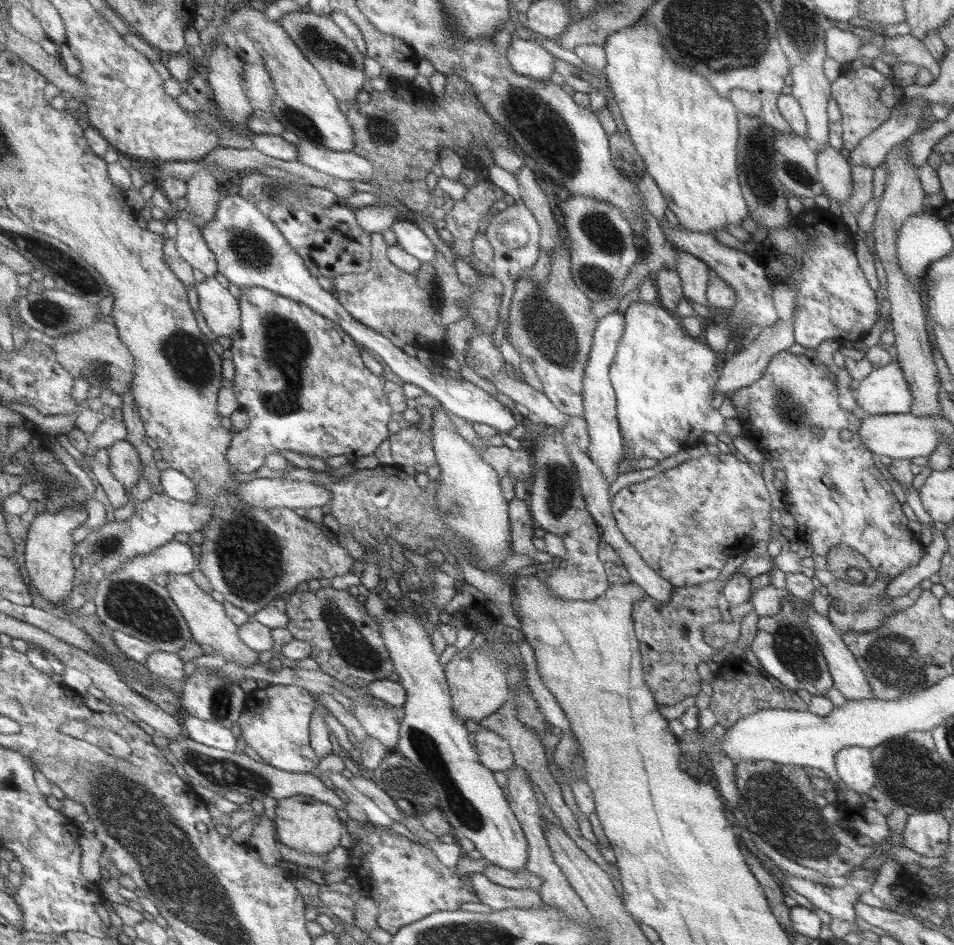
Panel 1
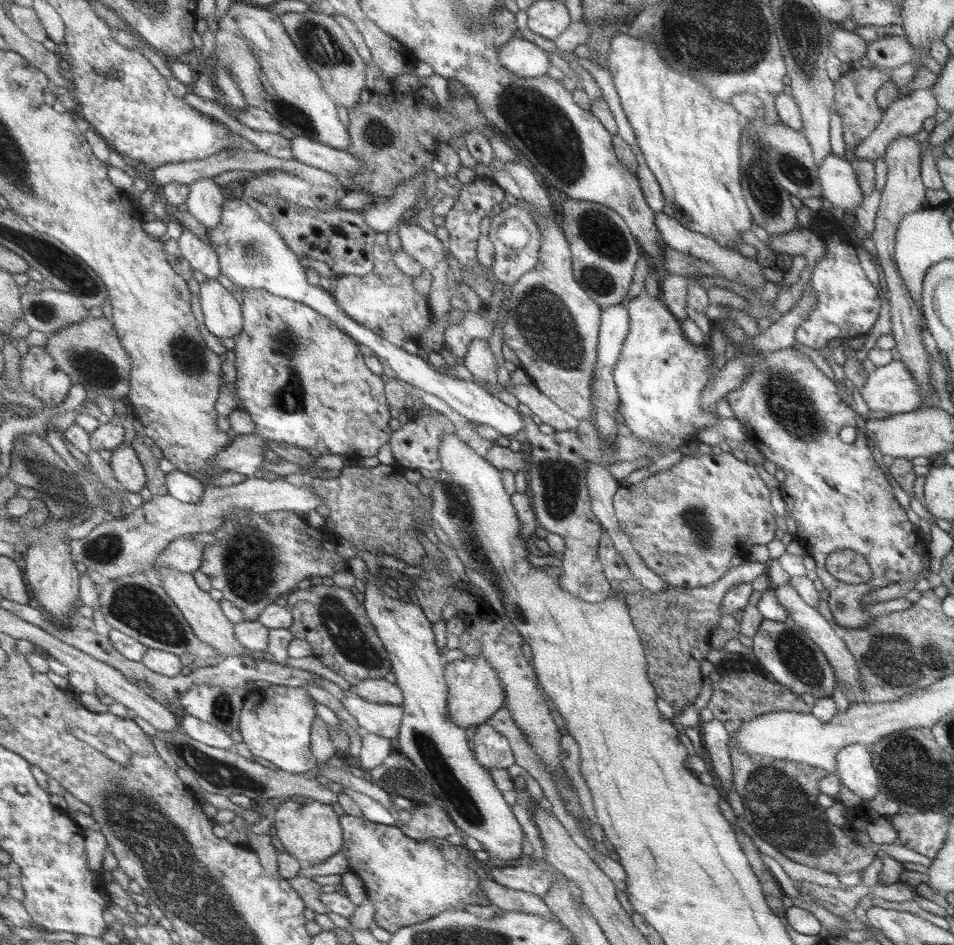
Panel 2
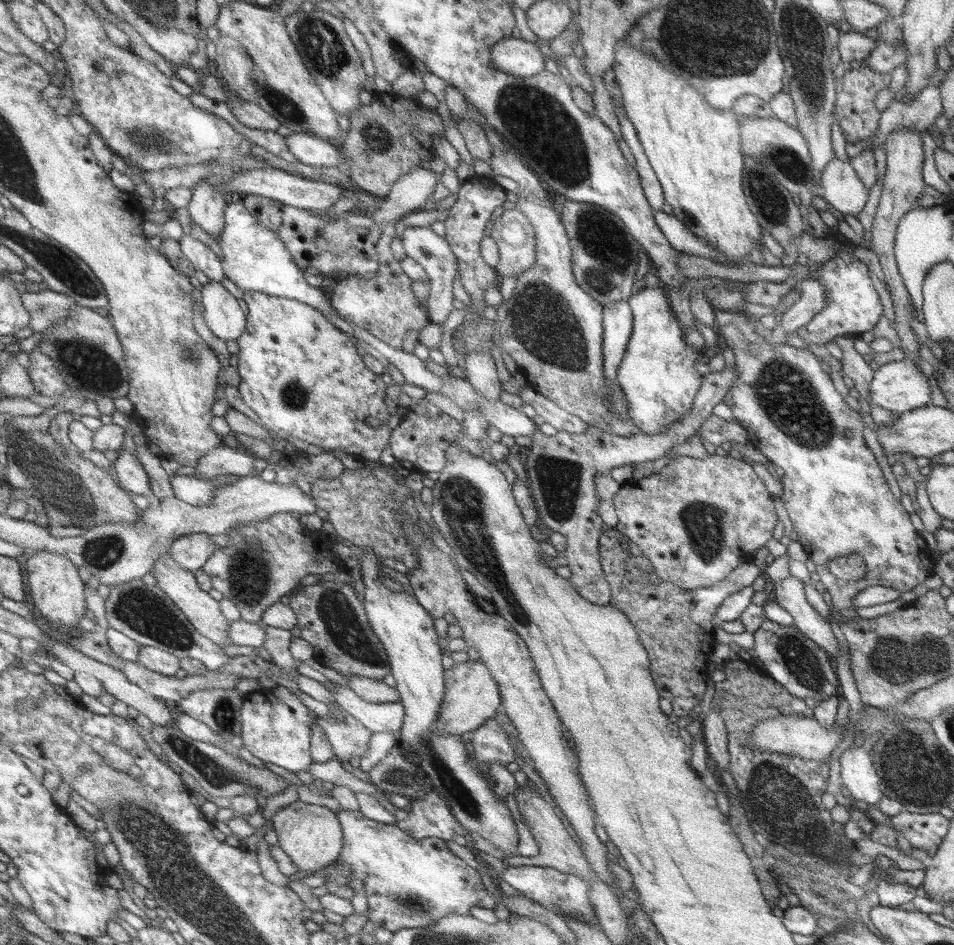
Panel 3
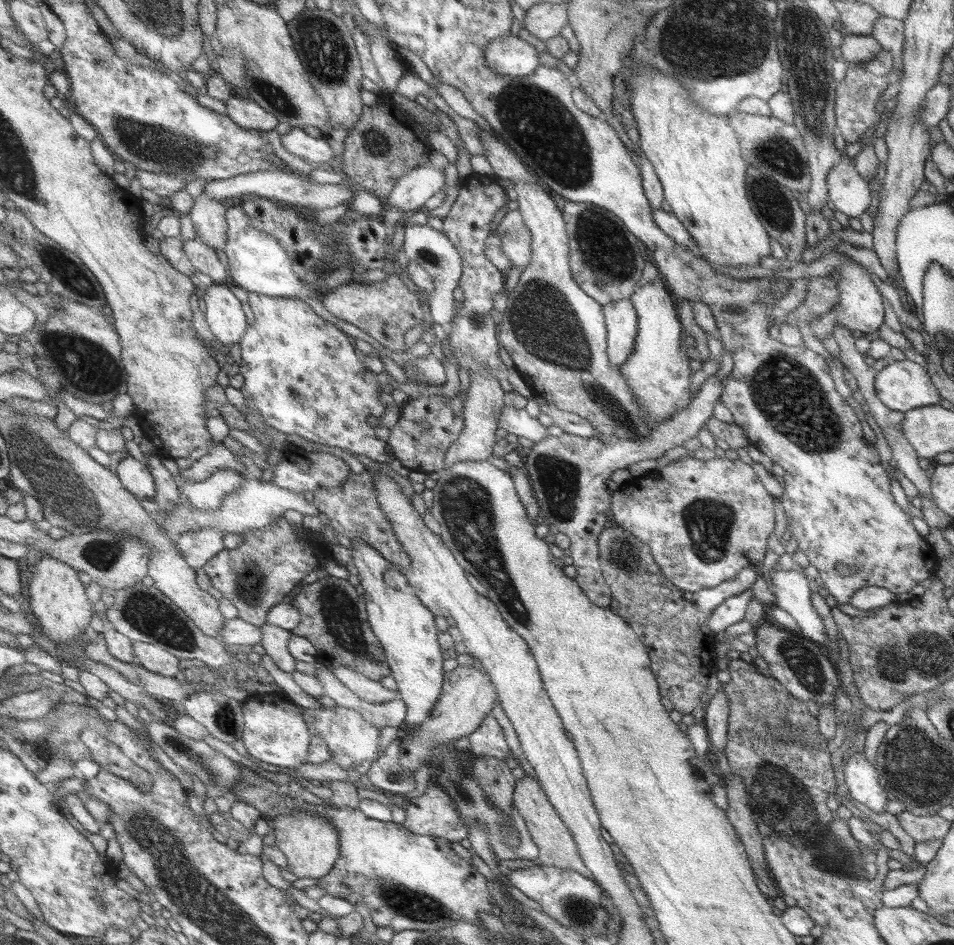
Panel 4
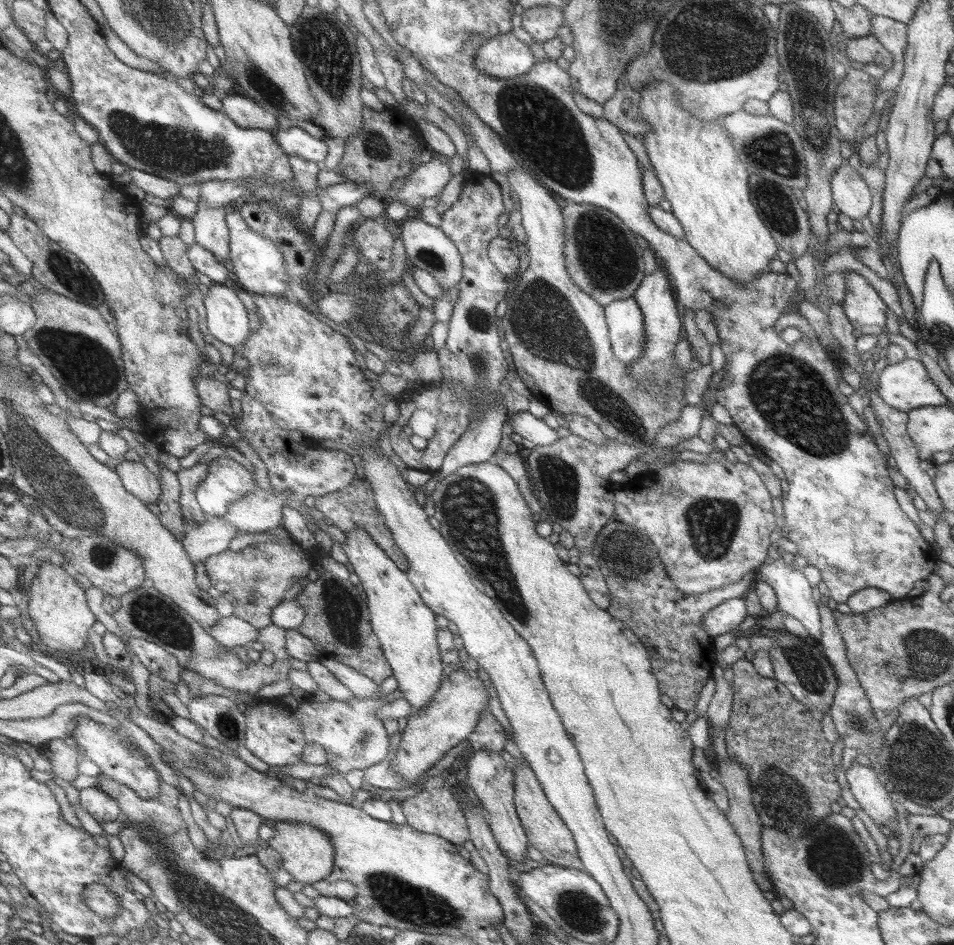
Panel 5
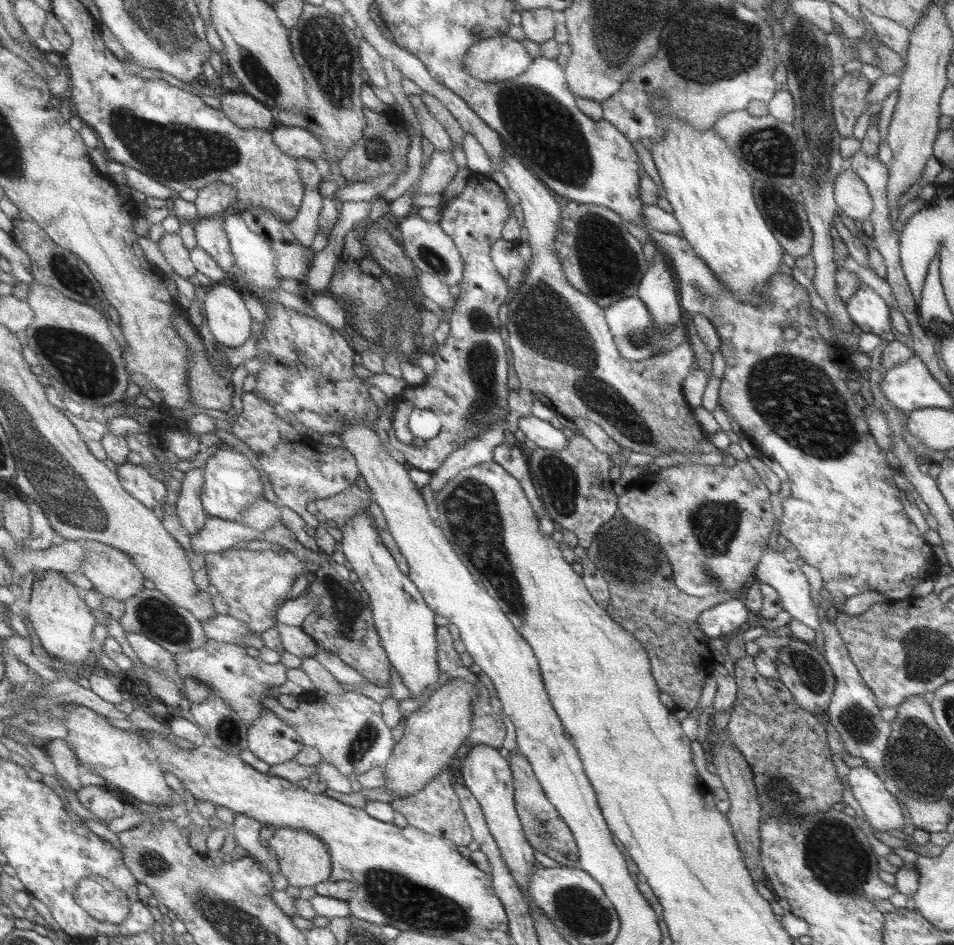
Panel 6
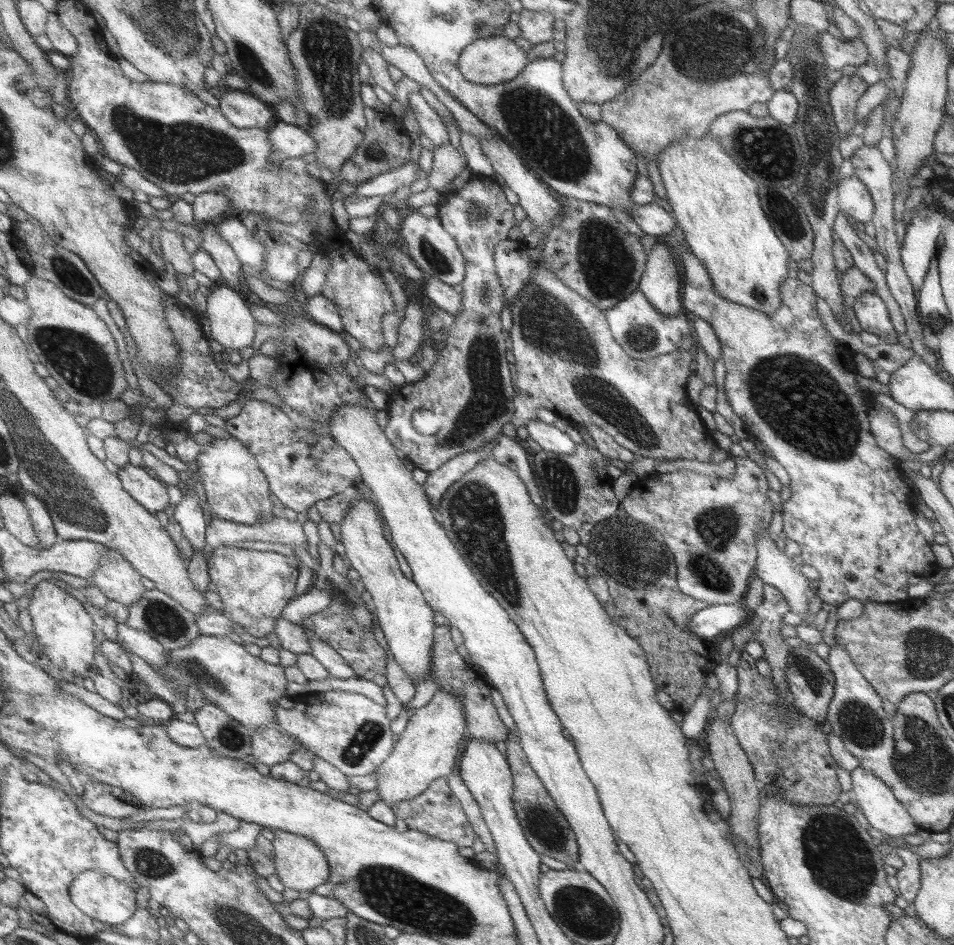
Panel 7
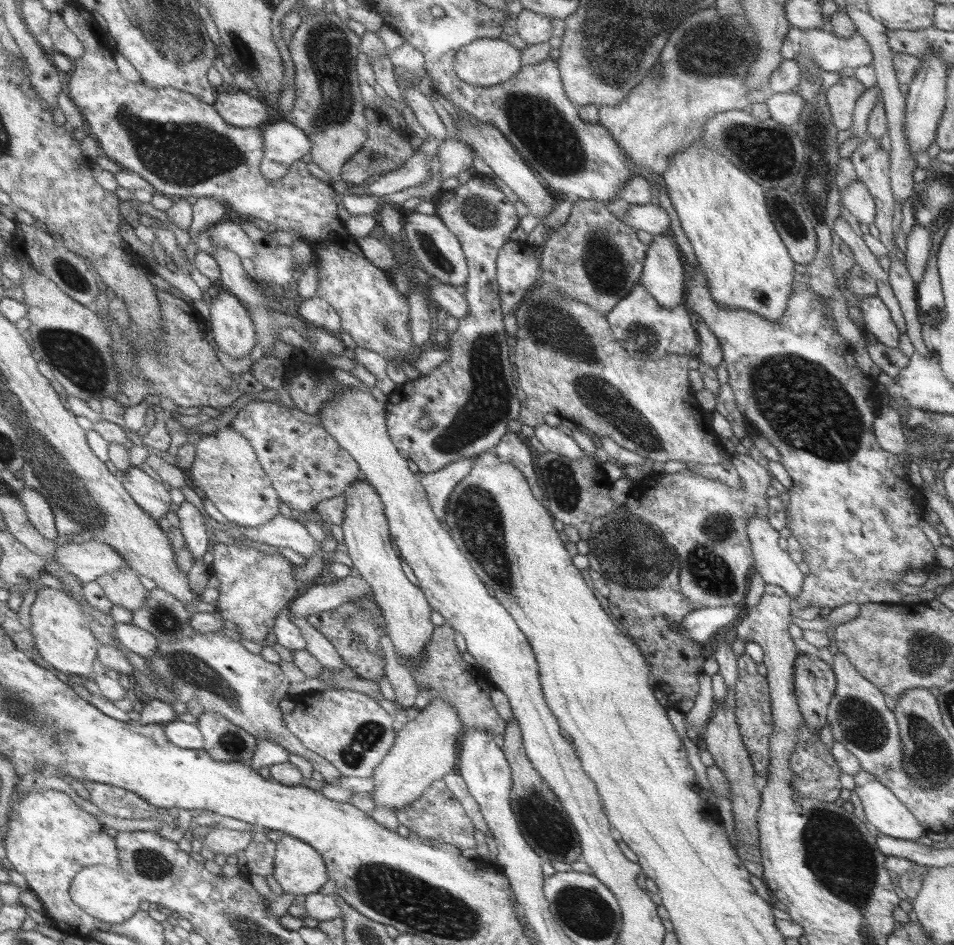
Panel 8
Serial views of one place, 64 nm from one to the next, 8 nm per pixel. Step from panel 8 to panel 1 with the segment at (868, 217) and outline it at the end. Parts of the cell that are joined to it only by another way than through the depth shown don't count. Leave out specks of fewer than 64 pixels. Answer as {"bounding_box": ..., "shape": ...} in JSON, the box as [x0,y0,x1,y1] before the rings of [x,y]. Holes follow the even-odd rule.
{"bounding_box":[815,144,851,204],"shape":[[[829,144],[815,152],[816,172],[825,197],[837,204],[851,197],[851,176],[848,161]]]}

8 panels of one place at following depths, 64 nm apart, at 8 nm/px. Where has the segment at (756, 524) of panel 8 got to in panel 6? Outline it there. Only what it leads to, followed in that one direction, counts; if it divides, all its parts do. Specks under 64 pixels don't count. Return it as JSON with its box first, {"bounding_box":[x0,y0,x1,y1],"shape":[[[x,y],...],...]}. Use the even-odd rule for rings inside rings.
{"bounding_box":[752,546,819,632],"shape":[[[765,546],[753,569],[752,579],[773,588],[777,593],[778,600],[781,601],[782,611],[789,615],[793,621],[799,622],[815,632],[819,624],[817,616],[818,608],[813,605],[813,601],[809,597],[809,585],[803,573],[799,570],[800,566],[801,562],[789,562],[779,551]]]}

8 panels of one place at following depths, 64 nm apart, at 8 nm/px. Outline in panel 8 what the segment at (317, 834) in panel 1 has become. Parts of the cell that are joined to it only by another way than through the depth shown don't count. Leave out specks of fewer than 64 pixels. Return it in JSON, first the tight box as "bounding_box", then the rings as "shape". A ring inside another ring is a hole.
{"bounding_box":[273,834,328,898],"shape":[[[285,834],[277,842],[273,876],[279,881],[285,893],[307,898],[319,893],[328,878],[328,866],[321,856],[307,842]]]}

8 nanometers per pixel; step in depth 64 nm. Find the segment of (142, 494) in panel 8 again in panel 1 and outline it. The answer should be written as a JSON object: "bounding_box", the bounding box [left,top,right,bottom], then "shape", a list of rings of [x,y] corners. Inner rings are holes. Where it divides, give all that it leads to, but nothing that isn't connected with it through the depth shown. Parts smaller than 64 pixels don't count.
{"bounding_box":[107,440,144,488],"shape":[[[128,440],[115,442],[107,449],[109,466],[115,478],[125,488],[135,488],[144,476],[144,466],[138,450]]]}

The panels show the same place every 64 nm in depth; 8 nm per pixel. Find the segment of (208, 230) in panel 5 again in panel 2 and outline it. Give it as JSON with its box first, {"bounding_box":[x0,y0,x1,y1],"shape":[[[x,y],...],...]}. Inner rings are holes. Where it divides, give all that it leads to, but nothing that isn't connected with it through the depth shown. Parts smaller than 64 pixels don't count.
{"bounding_box":[187,177,227,228],"shape":[[[213,177],[199,180],[190,187],[187,212],[206,228],[215,228],[221,224],[227,198],[226,188],[215,184]]]}

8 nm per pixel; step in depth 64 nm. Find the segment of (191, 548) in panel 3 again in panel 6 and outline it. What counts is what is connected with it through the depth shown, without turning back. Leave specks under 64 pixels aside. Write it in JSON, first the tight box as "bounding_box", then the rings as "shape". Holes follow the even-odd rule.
{"bounding_box":[191,517,265,553],"shape":[[[209,517],[201,532],[191,536],[195,553],[218,553],[229,550],[237,542],[264,540],[265,532],[237,521]]]}

